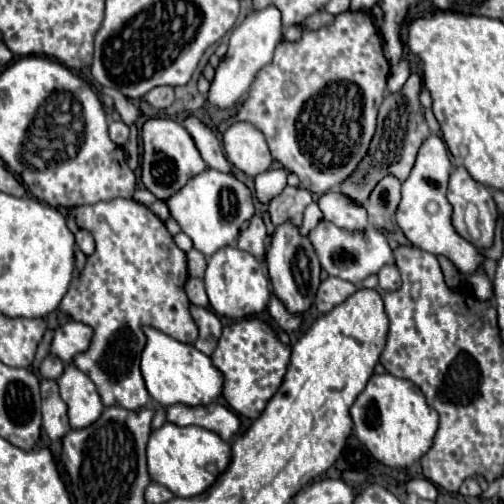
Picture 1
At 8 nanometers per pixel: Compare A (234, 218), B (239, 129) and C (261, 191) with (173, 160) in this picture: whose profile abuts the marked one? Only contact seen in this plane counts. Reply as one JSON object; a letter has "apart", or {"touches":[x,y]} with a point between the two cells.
{"A":{"touches":[186,183]},"B":"apart","C":"apart"}

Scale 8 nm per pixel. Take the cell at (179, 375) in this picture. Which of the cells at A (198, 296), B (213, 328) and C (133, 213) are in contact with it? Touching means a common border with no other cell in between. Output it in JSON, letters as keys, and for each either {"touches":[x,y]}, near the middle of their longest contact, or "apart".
{"A":"apart","B":{"touches":[201,351]},"C":{"touches":[144,348]}}

